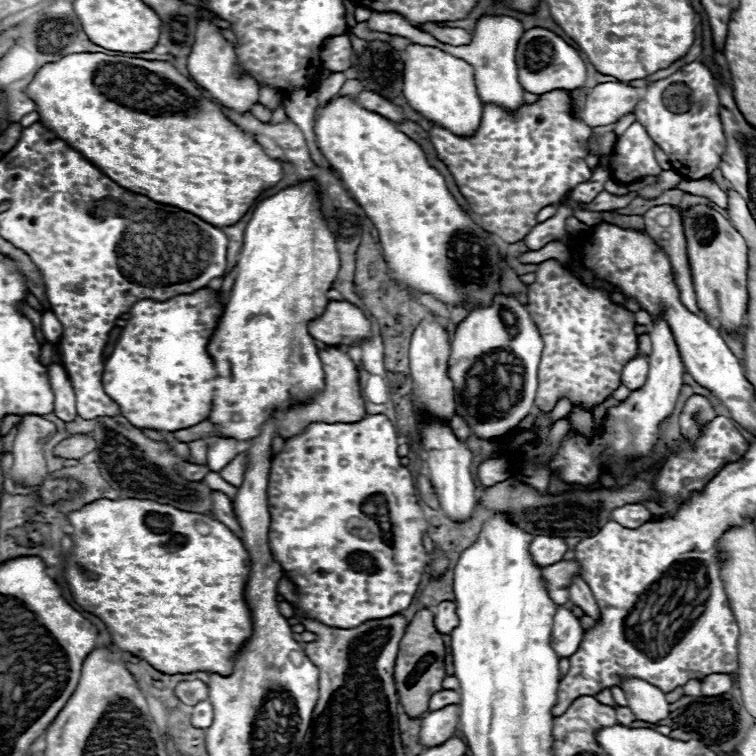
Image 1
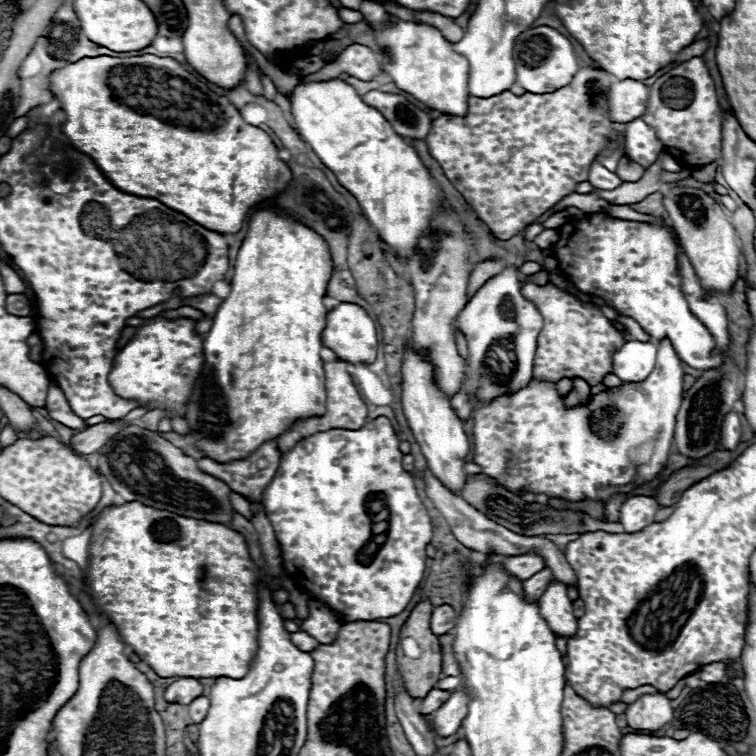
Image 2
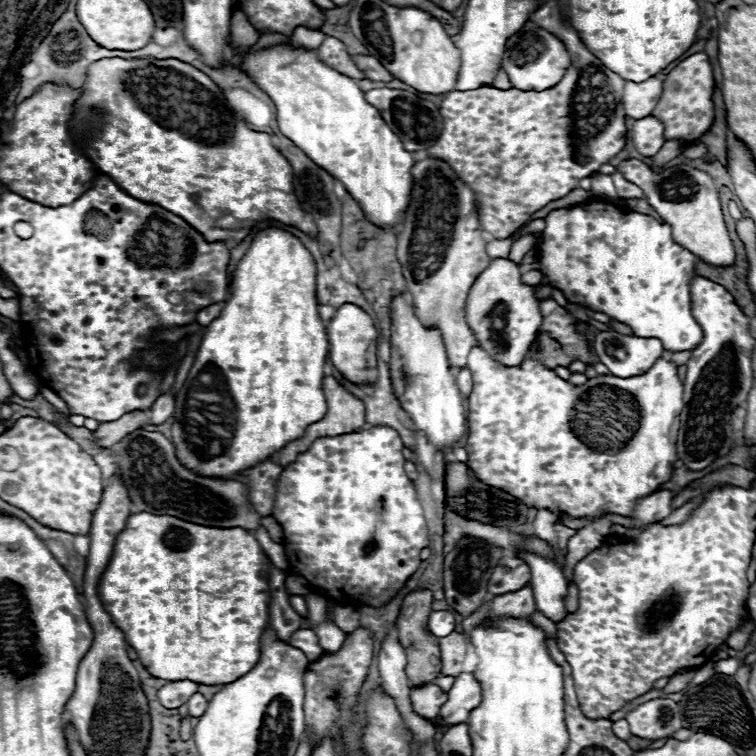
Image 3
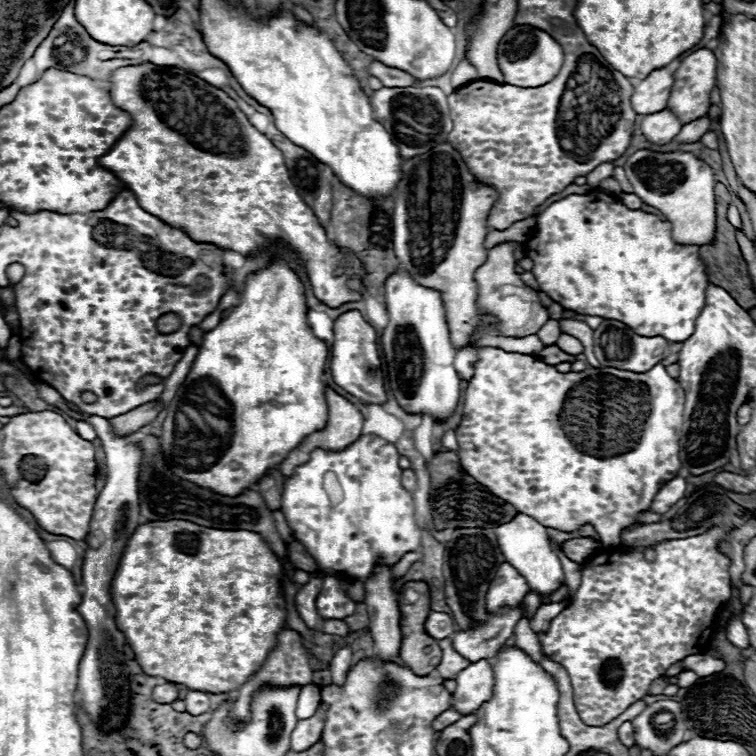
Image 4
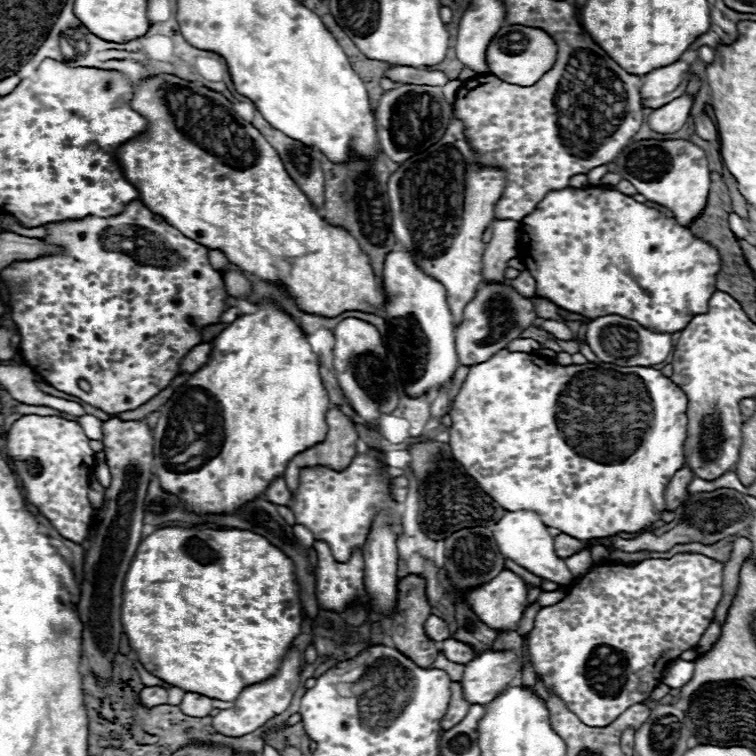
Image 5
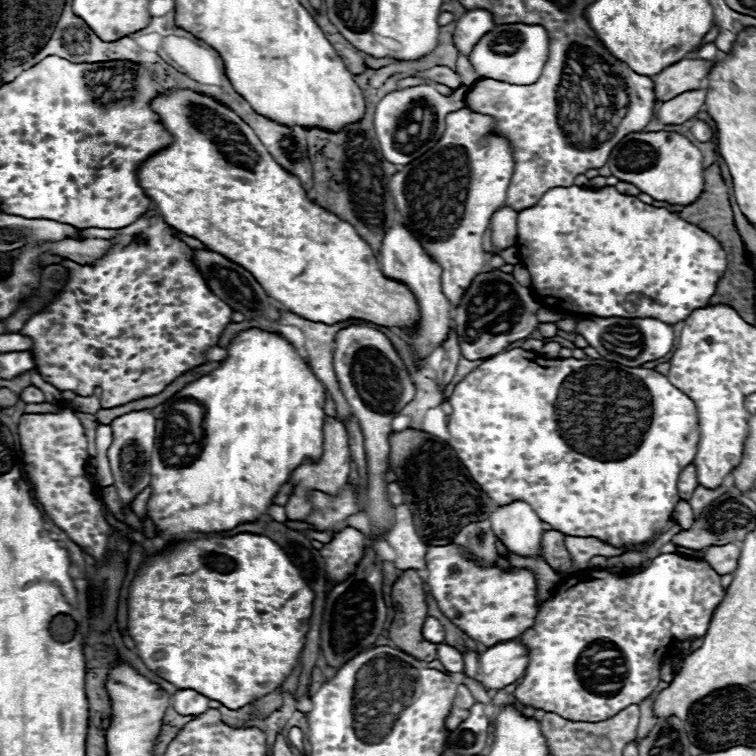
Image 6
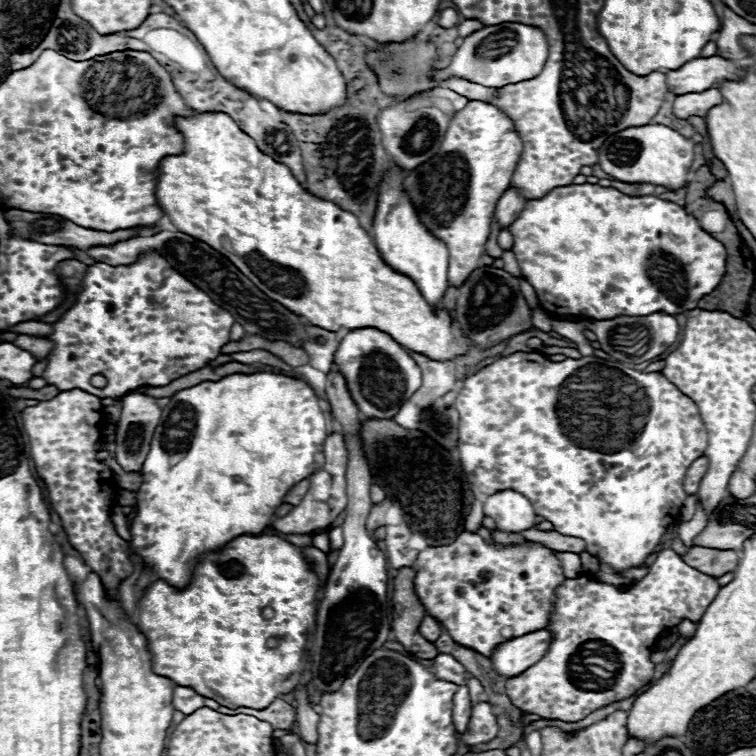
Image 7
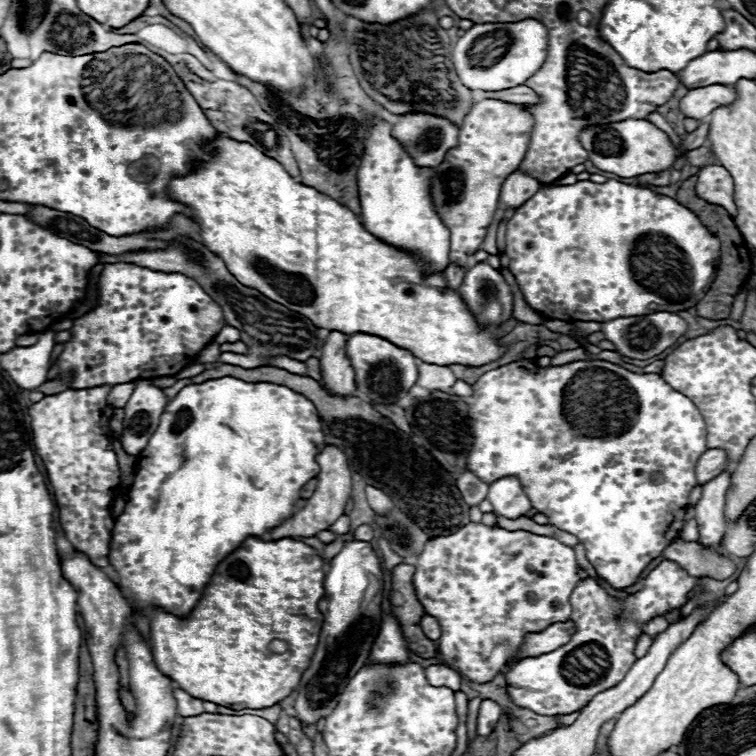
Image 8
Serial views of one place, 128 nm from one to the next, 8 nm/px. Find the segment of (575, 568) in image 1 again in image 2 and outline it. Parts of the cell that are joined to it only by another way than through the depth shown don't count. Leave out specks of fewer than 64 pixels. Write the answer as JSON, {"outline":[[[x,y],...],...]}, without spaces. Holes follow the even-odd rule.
{"outline":[[[544,568],[544,570],[536,572],[532,578],[528,578],[524,582],[524,594],[528,594],[528,598],[532,598],[532,600],[538,600],[546,592],[546,588],[548,588],[548,584],[552,580],[554,580],[552,570],[550,568]]]}

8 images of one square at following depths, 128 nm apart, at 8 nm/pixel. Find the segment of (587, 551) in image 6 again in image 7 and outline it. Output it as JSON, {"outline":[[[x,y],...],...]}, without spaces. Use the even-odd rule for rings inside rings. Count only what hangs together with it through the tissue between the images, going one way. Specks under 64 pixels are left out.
{"outline":[[[526,530],[522,534],[526,540],[532,540],[532,542],[540,542],[548,548],[554,548],[554,550],[560,550],[560,552],[584,552],[586,550],[586,544],[580,540],[580,538],[574,538],[574,536],[564,536],[564,534],[558,534],[558,532],[542,532],[542,530]]]}

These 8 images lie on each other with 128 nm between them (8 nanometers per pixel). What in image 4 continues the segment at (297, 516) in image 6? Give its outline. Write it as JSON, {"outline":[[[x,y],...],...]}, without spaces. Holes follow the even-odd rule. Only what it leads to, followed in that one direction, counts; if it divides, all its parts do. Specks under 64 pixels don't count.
{"outline":[[[326,386],[326,402],[328,402],[326,428],[312,432],[310,436],[306,436],[306,440],[298,448],[288,452],[288,456],[278,464],[278,470],[284,476],[292,476],[292,470],[304,464],[314,448],[342,450],[350,446],[362,434],[364,416],[352,402],[336,394],[330,386]]]}

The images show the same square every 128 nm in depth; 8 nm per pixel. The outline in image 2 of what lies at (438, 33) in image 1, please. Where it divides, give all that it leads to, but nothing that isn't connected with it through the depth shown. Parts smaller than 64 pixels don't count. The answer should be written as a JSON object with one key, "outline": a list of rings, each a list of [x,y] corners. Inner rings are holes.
{"outline":[[[386,2],[384,8],[386,8],[390,14],[394,14],[394,16],[406,20],[406,22],[416,22],[416,24],[422,24],[422,22],[424,22],[424,24],[428,24],[428,26],[438,28],[448,42],[460,42],[462,36],[464,36],[464,30],[462,30],[460,26],[456,26],[456,24],[454,24],[450,18],[446,18],[446,16],[432,14],[432,12],[414,12],[414,10],[402,8],[400,4],[394,4],[394,2]]]}

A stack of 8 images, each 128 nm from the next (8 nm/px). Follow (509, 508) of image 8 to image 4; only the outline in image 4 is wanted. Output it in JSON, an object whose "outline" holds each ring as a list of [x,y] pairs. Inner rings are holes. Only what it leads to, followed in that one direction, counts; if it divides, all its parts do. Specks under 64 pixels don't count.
{"outline":[[[518,514],[512,522],[506,522],[504,526],[496,528],[496,538],[500,542],[500,550],[504,558],[512,562],[512,566],[516,566],[520,574],[524,574],[532,592],[538,592],[540,596],[550,596],[554,590],[558,590],[564,584],[562,564],[558,556],[552,552],[546,528],[538,520],[526,514]]]}

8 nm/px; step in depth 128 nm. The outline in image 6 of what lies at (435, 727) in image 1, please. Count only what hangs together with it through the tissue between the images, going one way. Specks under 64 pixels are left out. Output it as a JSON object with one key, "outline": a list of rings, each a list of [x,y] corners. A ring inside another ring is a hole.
{"outline":[[[502,642],[480,654],[478,682],[486,690],[500,690],[516,682],[528,666],[528,648],[522,642]]]}

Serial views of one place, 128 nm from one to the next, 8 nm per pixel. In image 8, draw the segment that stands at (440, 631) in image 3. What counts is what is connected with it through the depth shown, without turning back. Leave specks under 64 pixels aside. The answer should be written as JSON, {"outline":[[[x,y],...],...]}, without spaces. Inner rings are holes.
{"outline":[[[424,616],[424,618],[420,620],[420,628],[424,630],[424,634],[426,634],[430,640],[438,640],[438,638],[440,638],[440,626],[438,626],[436,618]]]}

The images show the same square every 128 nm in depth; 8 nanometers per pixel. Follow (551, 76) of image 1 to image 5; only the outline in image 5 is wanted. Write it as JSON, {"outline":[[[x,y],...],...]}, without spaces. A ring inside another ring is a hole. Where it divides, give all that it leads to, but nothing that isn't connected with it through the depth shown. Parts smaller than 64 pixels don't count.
{"outline":[[[506,24],[500,32],[492,38],[486,60],[490,66],[490,74],[498,76],[504,82],[518,84],[518,86],[532,86],[536,84],[548,70],[552,70],[558,58],[556,42],[540,28],[528,28],[520,24]]]}

